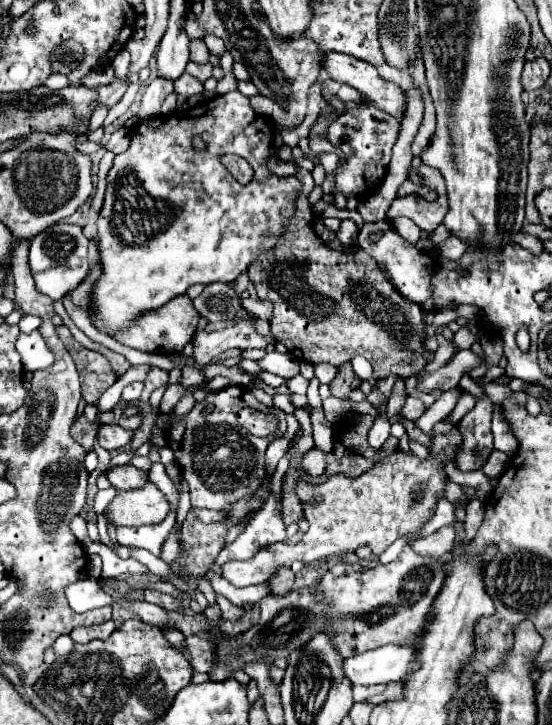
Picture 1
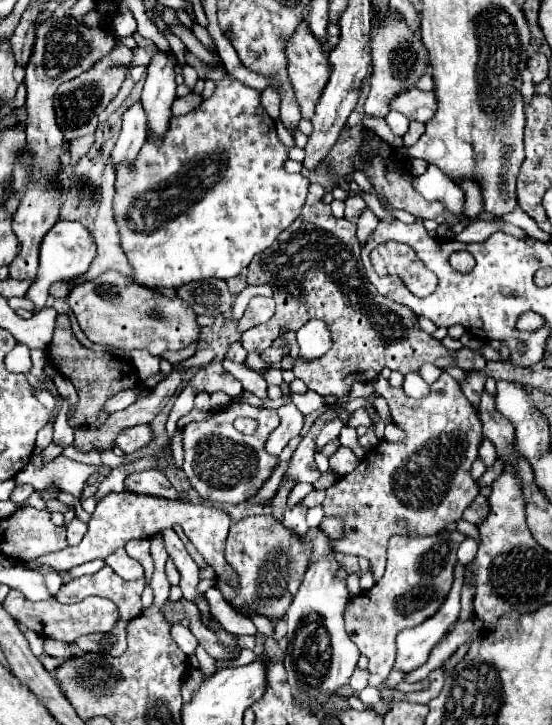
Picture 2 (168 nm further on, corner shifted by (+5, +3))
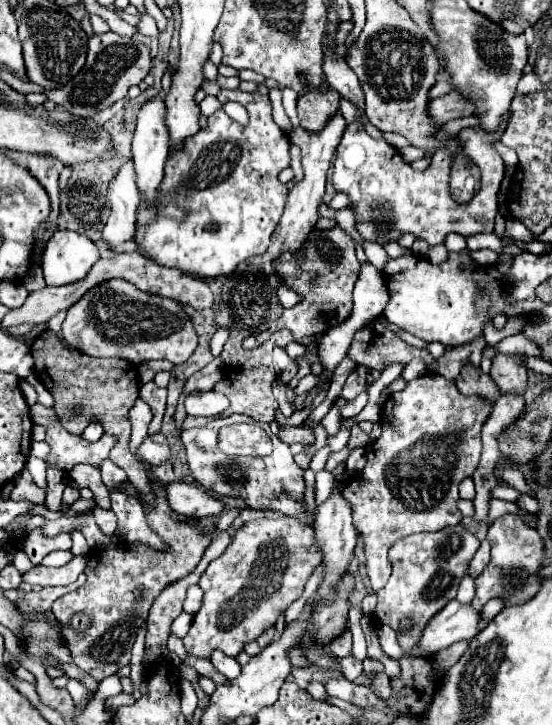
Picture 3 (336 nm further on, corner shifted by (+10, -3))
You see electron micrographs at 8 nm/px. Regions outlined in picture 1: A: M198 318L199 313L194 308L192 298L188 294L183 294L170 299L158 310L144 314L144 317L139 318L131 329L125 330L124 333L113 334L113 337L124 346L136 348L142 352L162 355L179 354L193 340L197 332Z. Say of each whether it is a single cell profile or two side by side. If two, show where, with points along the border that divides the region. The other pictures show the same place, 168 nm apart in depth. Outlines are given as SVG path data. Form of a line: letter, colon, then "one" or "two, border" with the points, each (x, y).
A: one

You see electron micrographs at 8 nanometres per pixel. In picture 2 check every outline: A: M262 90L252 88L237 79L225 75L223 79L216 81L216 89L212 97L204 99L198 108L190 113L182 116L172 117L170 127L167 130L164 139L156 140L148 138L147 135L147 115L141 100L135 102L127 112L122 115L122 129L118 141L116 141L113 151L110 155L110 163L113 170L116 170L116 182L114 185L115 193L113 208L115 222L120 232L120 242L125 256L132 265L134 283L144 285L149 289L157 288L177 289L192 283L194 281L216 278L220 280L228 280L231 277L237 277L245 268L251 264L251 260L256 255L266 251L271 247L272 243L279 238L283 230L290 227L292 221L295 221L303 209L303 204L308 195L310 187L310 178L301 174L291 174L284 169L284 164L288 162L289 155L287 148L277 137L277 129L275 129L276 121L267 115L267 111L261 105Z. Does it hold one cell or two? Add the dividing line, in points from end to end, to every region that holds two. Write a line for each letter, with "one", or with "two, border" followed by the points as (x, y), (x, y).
A: two, border (147, 137), (133, 165), (131, 167), (121, 165), (117, 170)

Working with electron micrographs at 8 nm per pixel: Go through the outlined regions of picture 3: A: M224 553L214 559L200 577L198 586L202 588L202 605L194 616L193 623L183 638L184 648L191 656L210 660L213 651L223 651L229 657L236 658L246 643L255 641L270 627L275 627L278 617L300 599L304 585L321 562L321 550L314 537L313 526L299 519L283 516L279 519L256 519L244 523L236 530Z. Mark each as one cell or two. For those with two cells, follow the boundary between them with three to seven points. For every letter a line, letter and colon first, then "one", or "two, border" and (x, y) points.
A: one

